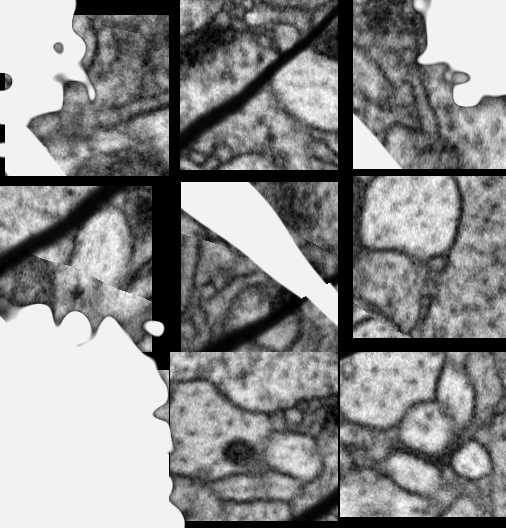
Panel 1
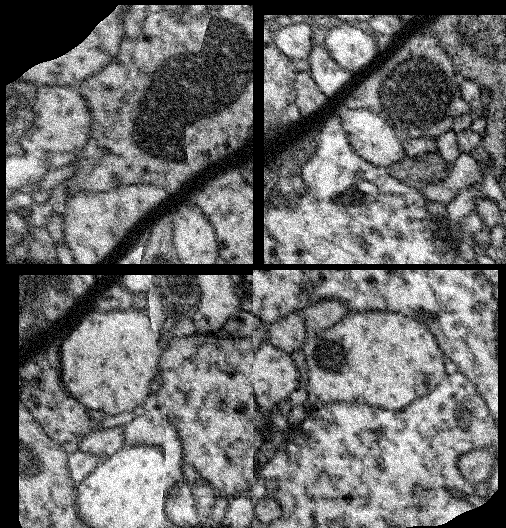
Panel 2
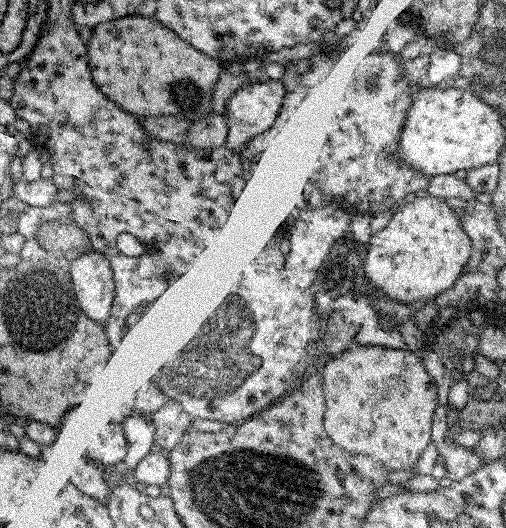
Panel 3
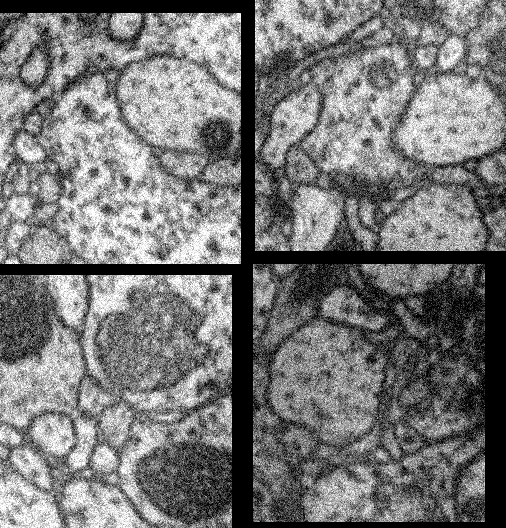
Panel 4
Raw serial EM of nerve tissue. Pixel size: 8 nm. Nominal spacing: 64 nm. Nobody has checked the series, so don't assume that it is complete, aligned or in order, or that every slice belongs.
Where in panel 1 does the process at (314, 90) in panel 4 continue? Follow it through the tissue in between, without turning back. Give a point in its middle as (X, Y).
(299, 455)

